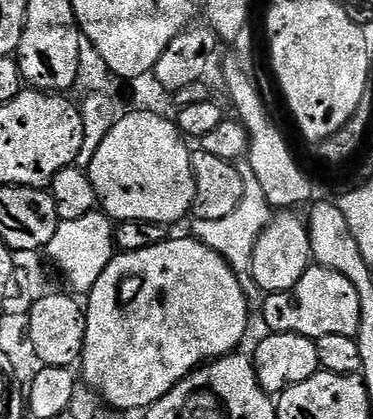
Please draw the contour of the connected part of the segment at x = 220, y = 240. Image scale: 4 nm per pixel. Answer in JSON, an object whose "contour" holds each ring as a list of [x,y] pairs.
{"contour":[[[239,162],[237,169],[240,173],[240,181],[244,181],[244,197],[240,197],[240,205],[236,205],[236,210],[221,221],[194,219],[192,235],[193,238],[198,239],[204,245],[208,245],[208,249],[220,253],[220,257],[224,257],[226,264],[238,274],[238,280],[242,288],[250,293],[255,290],[254,276],[250,274],[252,257],[259,237],[270,223],[272,208],[268,197],[264,197],[264,189],[260,189],[260,181],[256,181],[256,173],[252,173],[250,162]]]}

